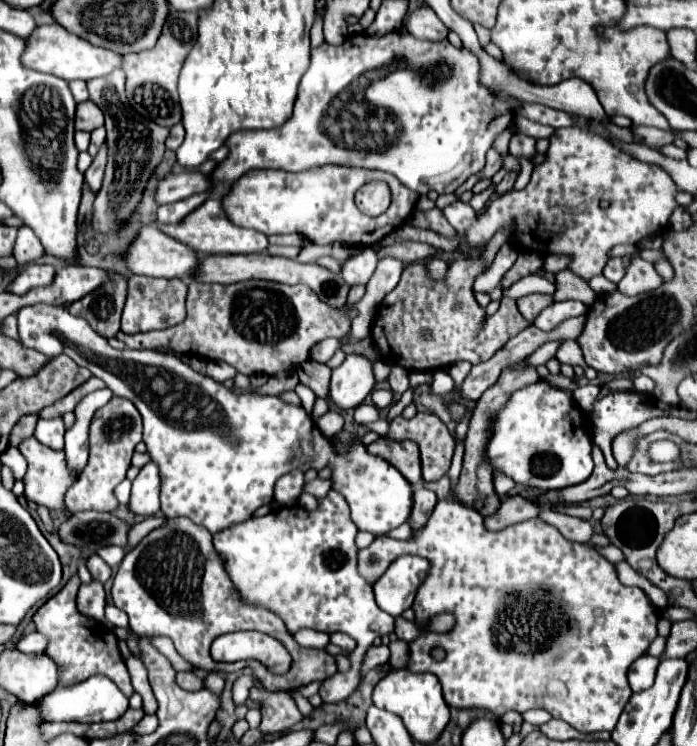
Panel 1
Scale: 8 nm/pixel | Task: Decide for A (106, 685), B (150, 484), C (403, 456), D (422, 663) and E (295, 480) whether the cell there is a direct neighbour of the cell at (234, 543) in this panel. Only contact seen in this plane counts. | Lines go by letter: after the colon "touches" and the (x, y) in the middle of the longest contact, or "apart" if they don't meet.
A: apart
B: apart
C: apart
D: touches (358, 570)
E: touches (289, 505)

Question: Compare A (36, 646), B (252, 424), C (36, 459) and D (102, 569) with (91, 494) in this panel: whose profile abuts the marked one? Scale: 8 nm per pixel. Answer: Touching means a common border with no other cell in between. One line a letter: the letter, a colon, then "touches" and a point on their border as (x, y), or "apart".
A: apart
B: touches (136, 409)
C: touches (64, 496)
D: apart

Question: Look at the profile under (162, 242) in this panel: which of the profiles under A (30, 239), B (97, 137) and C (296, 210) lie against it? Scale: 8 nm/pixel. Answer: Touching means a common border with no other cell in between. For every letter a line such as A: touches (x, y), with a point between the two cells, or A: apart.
A: apart
B: apart
C: apart

